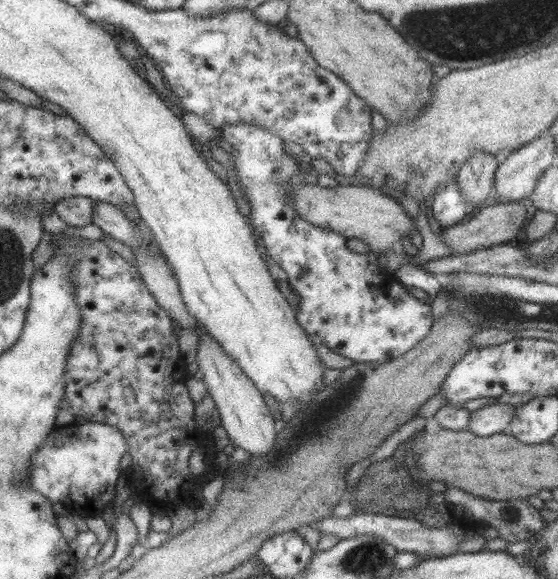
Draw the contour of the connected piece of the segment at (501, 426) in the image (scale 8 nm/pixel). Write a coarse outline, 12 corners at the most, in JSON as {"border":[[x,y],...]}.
{"border":[[488,404],[470,411],[466,430],[479,437],[506,433],[516,407]]}

